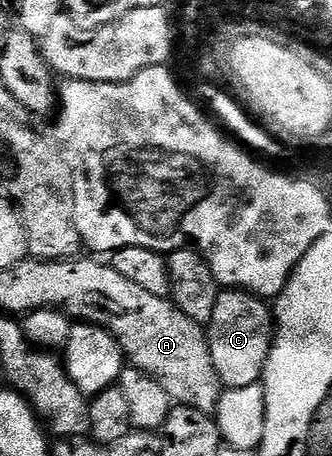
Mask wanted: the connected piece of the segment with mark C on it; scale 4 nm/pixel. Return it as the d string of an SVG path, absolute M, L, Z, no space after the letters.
M225 289L218 294L207 334L211 357L226 388L262 382L269 350L275 342L275 315L265 303L262 296L242 289Z

